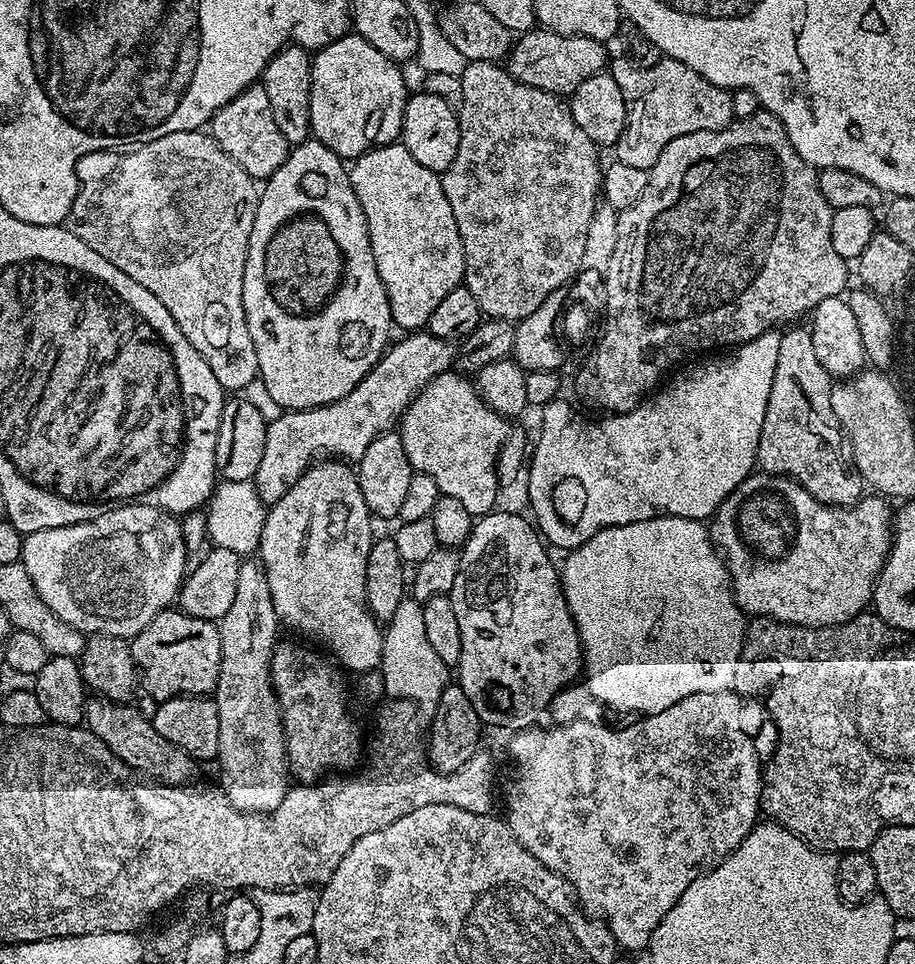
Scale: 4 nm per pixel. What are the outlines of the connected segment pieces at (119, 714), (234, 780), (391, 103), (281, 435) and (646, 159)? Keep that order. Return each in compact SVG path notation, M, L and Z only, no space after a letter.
M92 698L85 703L84 720L88 731L93 732L102 742L106 742L108 749L118 758L122 758L122 762L159 783L187 785L191 781L188 779L198 768L197 761L188 756L186 750L174 746L174 742L166 742L166 738L162 738L162 734L154 730L151 719L142 715L139 707L114 700Z
M245 559L238 570L234 603L218 621L222 662L214 693L218 706L219 783L240 812L273 812L290 787L282 713L272 686L276 624L278 617L263 567L255 559Z
M349 34L330 42L311 57L310 126L322 146L351 162L371 148L400 140L410 87L400 73L401 65L374 50L366 38Z
M416 330L411 334L404 334L400 341L393 343L381 356L379 362L372 367L342 398L338 398L329 404L323 404L317 408L298 408L284 410L278 418L268 421L266 430L266 446L262 449L262 462L258 462L258 470L254 477L254 483L258 494L263 498L265 505L271 506L302 478L302 474L310 467L317 458L339 458L345 462L358 462L362 454L370 447L370 442L378 438L382 433L395 429L401 416L410 406L410 402L423 388L431 382L435 376L449 371L457 359L458 352L449 341L433 336L427 330Z
M627 58L615 60L611 61L610 74L614 82L618 82L618 90L622 90L622 98L626 102L624 129L614 145L615 163L650 170L660 151L670 142L674 142L674 138L682 138L682 134L695 132L717 132L732 123L732 92L714 86L714 82L706 82L702 74L690 70L690 66L686 66L682 61L661 58L652 68L637 68Z

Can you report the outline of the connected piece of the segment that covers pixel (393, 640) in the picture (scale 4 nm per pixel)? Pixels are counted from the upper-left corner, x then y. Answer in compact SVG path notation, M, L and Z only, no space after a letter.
M405 598L394 610L394 618L390 622L390 643L382 665L382 688L389 697L397 700L412 700L417 709L435 709L442 690L450 682L449 665L438 658L438 654L426 639L426 625L422 622L421 601Z

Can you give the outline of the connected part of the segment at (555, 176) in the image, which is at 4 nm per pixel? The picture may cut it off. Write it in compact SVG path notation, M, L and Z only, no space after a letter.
M473 60L462 70L462 106L458 110L460 117L460 141L458 154L454 154L454 162L440 176L442 190L446 190L446 202L450 202L450 210L454 210L454 222L458 222L458 234L462 238L464 251L463 287L474 294L481 313L493 320L525 320L550 294L561 291L564 283L571 281L580 271L582 250L586 250L586 230L590 230L590 218L594 218L598 203L598 193L602 188L602 164L596 161L598 146L582 131L582 126L574 122L571 107L553 92L538 90L534 86L520 84L508 73L507 67L491 60Z

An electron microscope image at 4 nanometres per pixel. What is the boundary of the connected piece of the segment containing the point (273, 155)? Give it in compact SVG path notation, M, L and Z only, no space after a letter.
M263 86L247 88L245 92L240 93L230 102L226 102L226 106L222 106L222 110L213 114L210 121L210 135L216 145L234 162L238 162L238 166L242 166L242 170L246 170L246 174L250 174L252 179L257 182L263 182L272 176L274 170L278 170L278 166L282 166L282 162L286 162L290 151L288 140L282 138L282 130L278 130L278 126L274 122L274 113L270 111L270 98L266 98L266 90Z

